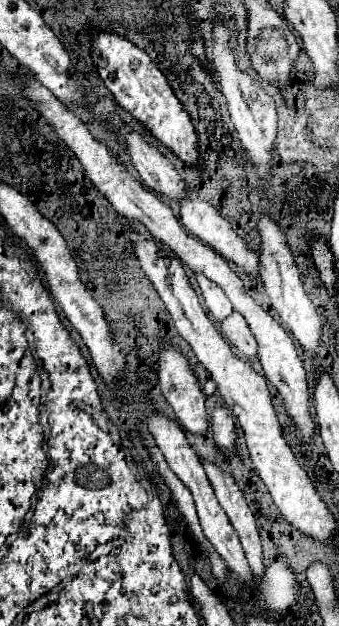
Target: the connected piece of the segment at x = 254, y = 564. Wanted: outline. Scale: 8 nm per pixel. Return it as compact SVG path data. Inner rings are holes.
M204 464L208 480L212 482L212 488L216 492L216 498L220 502L220 506L224 508L224 512L230 518L230 524L234 526L234 530L240 536L242 548L246 552L248 564L254 572L256 578L262 578L266 572L264 566L264 554L262 554L262 540L256 528L256 520L254 514L250 512L242 490L238 488L238 484L232 480L230 474L222 472L218 466L214 464Z

